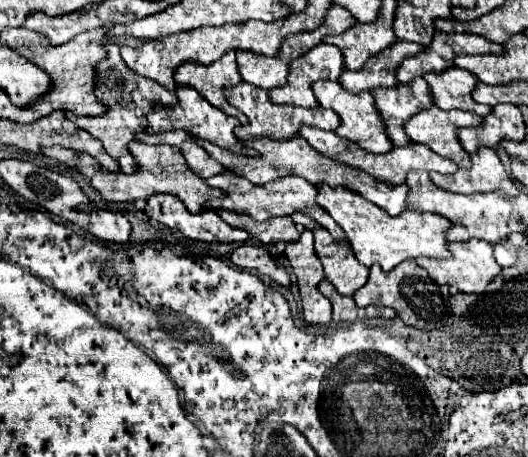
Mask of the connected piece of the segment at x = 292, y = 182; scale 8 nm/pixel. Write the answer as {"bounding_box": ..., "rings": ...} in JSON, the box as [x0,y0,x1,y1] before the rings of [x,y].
{"bounding_box":[206,172,346,240],"rings":[[[222,172],[218,176],[212,176],[206,180],[210,186],[214,188],[220,188],[222,192],[226,192],[226,198],[224,200],[210,200],[208,208],[212,210],[218,210],[218,204],[226,204],[224,208],[230,208],[234,212],[244,212],[246,216],[250,216],[252,220],[256,222],[264,222],[272,216],[290,216],[292,212],[302,212],[306,216],[310,216],[312,220],[316,220],[320,226],[324,226],[328,232],[332,232],[334,240],[346,240],[344,236],[344,230],[332,220],[332,216],[324,214],[324,210],[316,204],[316,186],[308,184],[304,178],[298,178],[298,176],[286,176],[284,180],[274,180],[274,182],[268,182],[264,186],[252,186],[248,180],[244,180],[242,176],[236,176],[234,172]]]}

